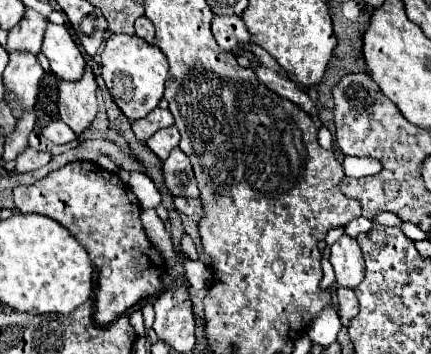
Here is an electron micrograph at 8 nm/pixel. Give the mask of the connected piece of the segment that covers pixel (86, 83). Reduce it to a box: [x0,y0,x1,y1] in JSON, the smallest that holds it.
[59,67,97,135]

